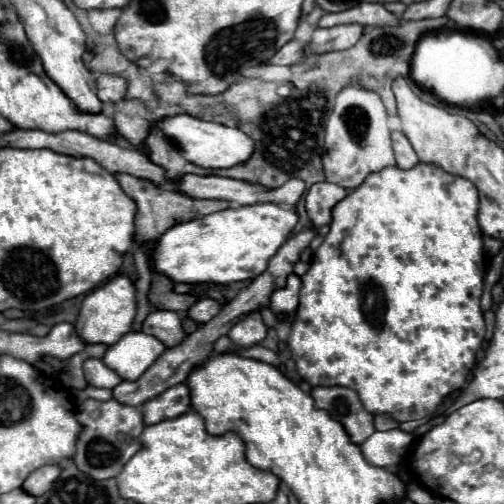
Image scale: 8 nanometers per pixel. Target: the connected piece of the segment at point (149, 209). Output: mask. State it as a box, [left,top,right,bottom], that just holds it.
[116,173,228,245]

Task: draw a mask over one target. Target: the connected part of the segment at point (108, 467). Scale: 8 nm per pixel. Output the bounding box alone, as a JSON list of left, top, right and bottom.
[74,399,144,481]

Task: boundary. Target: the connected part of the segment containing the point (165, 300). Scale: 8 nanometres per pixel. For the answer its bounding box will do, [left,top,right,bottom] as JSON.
[150,275,198,311]

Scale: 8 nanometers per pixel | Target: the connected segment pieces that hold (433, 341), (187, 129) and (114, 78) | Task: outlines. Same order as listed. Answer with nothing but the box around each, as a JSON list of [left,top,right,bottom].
[[288,163,484,423],[158,115,252,169],[96,73,126,103]]

